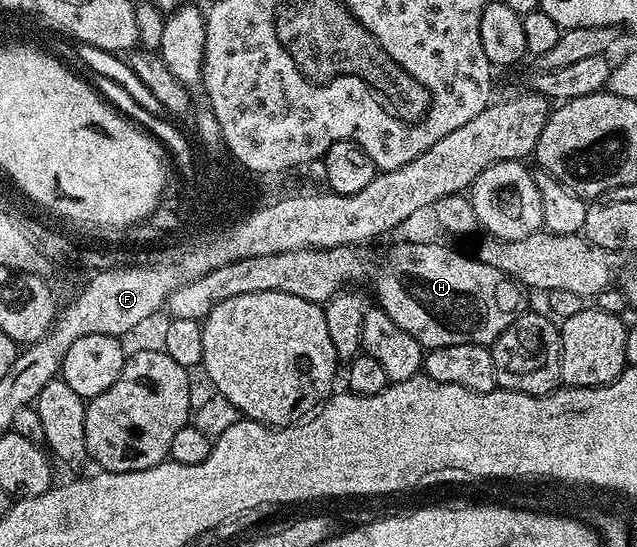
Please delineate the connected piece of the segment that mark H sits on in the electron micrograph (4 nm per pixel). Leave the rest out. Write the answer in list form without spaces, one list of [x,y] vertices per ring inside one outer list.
[[[398,244],[386,257],[382,260],[382,265],[378,265],[376,261],[369,260],[366,256],[361,256],[357,247],[348,248],[305,248],[304,250],[290,250],[284,254],[264,254],[264,258],[240,258],[240,262],[232,262],[228,266],[220,266],[220,270],[212,270],[212,274],[204,274],[204,278],[196,278],[196,282],[188,282],[184,286],[180,286],[177,290],[166,299],[165,311],[173,318],[192,318],[193,320],[203,321],[206,319],[215,304],[224,302],[228,298],[236,298],[240,294],[260,294],[261,292],[279,292],[280,294],[296,294],[296,298],[304,298],[313,304],[325,305],[327,300],[331,300],[336,293],[343,291],[347,287],[349,280],[371,280],[374,283],[374,292],[378,295],[376,300],[377,307],[384,310],[384,314],[388,314],[388,318],[392,318],[392,322],[396,322],[396,326],[400,326],[400,330],[408,330],[408,334],[412,334],[412,338],[416,338],[416,342],[422,344],[423,349],[429,350],[439,348],[440,346],[452,346],[453,344],[484,344],[491,345],[494,340],[503,332],[508,330],[508,326],[523,311],[522,292],[523,285],[511,276],[500,274],[500,270],[495,270],[492,266],[484,266],[484,262],[480,262],[473,255],[465,256],[462,252],[453,252],[450,248],[445,248],[442,244]]]

